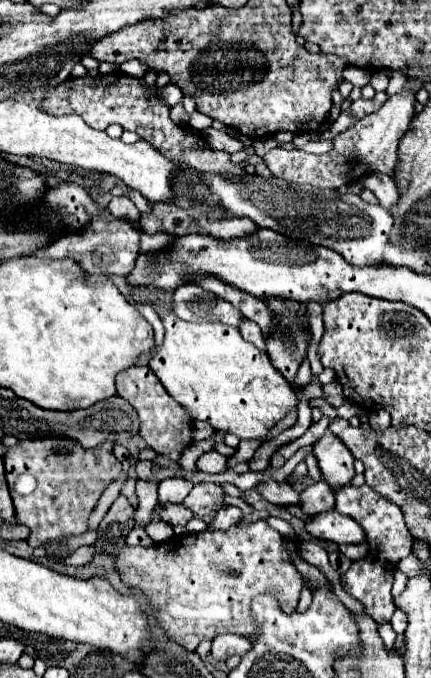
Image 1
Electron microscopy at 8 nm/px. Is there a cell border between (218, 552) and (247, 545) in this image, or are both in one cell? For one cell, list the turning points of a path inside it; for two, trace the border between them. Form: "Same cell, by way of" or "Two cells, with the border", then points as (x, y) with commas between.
Same cell, by way of (219, 555), (232, 549)

